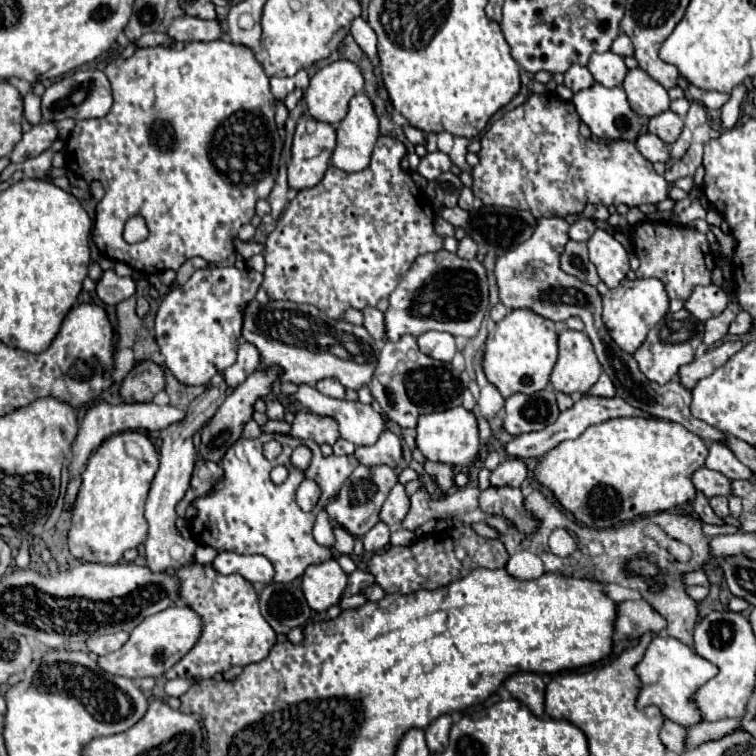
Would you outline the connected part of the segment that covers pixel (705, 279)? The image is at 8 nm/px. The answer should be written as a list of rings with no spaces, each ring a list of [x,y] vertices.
[[[642,222],[634,228],[632,238],[634,238],[636,256],[640,258],[640,268],[636,270],[636,276],[638,278],[658,278],[658,280],[662,280],[666,284],[666,292],[668,292],[670,298],[688,300],[694,286],[710,284],[712,268],[708,264],[708,254],[704,250],[704,248],[710,248],[710,246],[708,246],[708,240],[702,232],[688,228],[688,226],[682,226],[682,224],[674,224],[674,222]]]

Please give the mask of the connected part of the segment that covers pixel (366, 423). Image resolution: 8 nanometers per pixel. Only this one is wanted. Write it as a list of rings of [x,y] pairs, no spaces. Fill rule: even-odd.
[[[302,384],[296,400],[318,416],[330,416],[338,422],[340,436],[356,446],[370,446],[384,432],[384,418],[368,404],[336,400],[320,394],[316,388]]]

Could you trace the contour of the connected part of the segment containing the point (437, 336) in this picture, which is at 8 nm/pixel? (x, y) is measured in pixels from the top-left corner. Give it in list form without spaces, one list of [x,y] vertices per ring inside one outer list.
[[[426,332],[418,338],[418,346],[424,354],[440,362],[450,362],[458,352],[454,344],[454,336],[448,332]]]

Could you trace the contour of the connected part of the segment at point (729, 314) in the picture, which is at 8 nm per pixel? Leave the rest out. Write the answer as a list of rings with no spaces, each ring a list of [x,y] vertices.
[[[728,304],[728,308],[720,314],[720,316],[714,316],[710,320],[706,320],[706,332],[704,332],[704,344],[706,346],[712,346],[714,342],[722,340],[726,334],[728,334],[728,326],[732,324],[732,320],[736,318],[736,314],[740,312],[740,306],[736,304]]]

